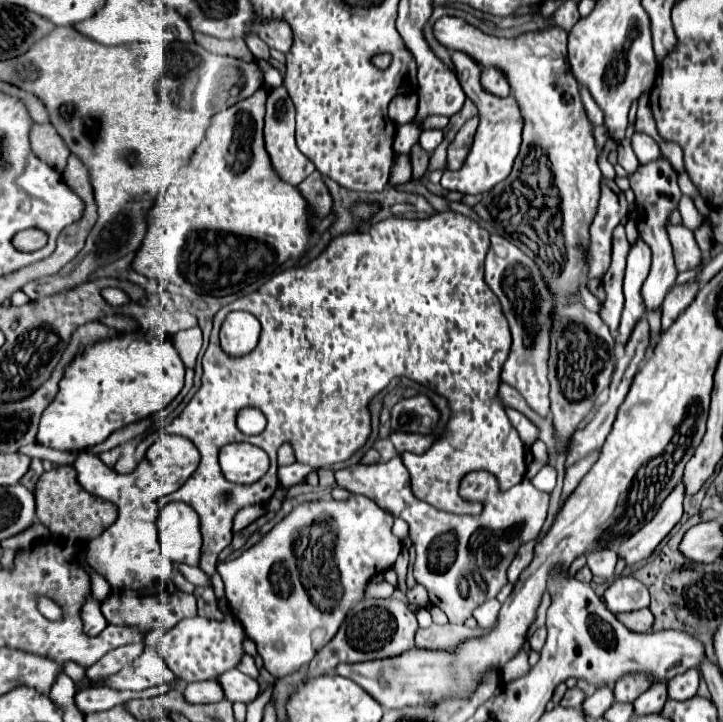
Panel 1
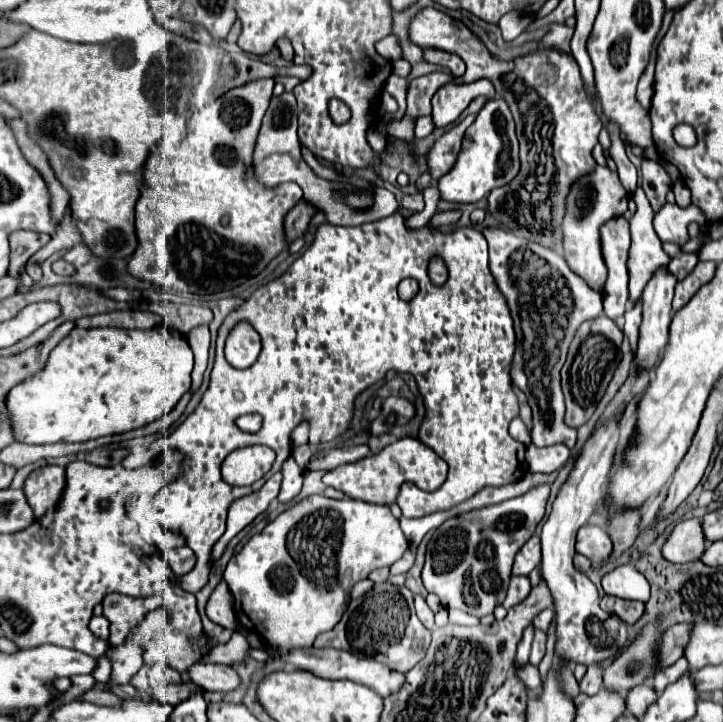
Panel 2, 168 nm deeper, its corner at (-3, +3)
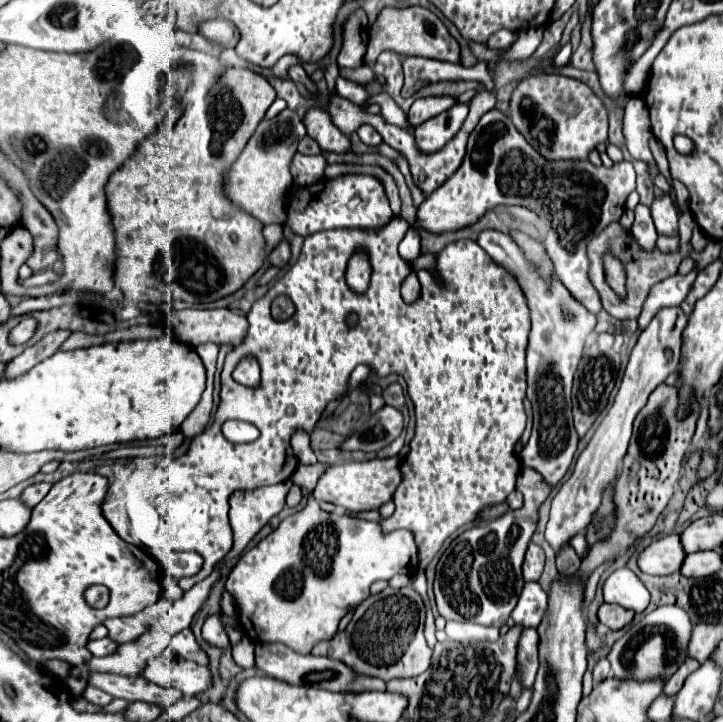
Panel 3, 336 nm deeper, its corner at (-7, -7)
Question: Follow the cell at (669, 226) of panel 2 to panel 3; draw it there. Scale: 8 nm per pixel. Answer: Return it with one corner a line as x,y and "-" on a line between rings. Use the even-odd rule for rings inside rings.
669,196
653,200
653,204
651,204
651,216
653,216
655,228
657,228
657,232
661,236
679,236
677,212
675,212

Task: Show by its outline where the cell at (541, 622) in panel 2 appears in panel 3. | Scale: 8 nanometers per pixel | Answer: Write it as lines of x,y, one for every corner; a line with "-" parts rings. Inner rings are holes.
527,582
511,618
515,624
521,624
525,628
539,628
545,612
547,612
545,590
541,590
537,582

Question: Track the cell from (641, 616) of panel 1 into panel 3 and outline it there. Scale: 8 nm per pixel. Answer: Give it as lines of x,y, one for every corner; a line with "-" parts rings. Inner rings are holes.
603,604
599,608
599,622
603,626
607,626
609,630
625,628
633,620
633,616
635,616
635,612
631,612
629,608
617,606
617,604

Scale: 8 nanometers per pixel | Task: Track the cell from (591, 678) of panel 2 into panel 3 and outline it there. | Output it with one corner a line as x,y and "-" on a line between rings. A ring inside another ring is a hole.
601,658
597,662
597,666
593,668
593,684
599,684
599,682
603,682
609,676
611,676
611,666
609,666
609,662
605,658

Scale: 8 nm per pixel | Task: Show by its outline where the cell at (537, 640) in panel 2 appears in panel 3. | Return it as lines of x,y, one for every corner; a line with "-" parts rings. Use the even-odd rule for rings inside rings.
525,628
519,640
517,662
521,666
521,682
525,688
533,686
539,668
539,634
533,628

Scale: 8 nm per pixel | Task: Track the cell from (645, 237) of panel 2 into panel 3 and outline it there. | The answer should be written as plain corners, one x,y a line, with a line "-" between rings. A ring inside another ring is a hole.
637,204
637,208
635,208
635,222
633,222
631,234
633,234
633,238
635,238
635,242
639,244
641,250
645,250
645,252
653,252
655,250
658,233
649,207

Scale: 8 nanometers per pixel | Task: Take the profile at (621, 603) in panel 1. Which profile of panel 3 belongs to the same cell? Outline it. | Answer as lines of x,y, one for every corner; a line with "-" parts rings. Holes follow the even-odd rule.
619,568
605,580
603,596
605,602
613,602
635,612
643,612
649,606
649,590
629,568

